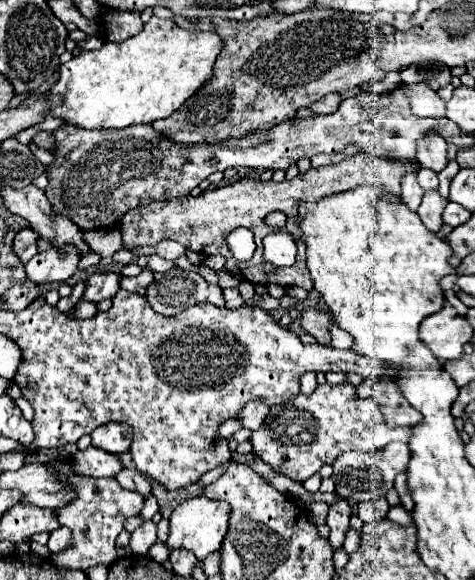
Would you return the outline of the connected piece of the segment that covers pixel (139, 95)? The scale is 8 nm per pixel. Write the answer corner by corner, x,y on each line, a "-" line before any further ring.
152,16
136,36
124,42
104,42
102,48
80,52
62,64
58,80
46,92
48,98
60,96
62,104
50,114
90,130
126,128
166,118
210,78
220,48
222,38
214,32
188,32
172,20

